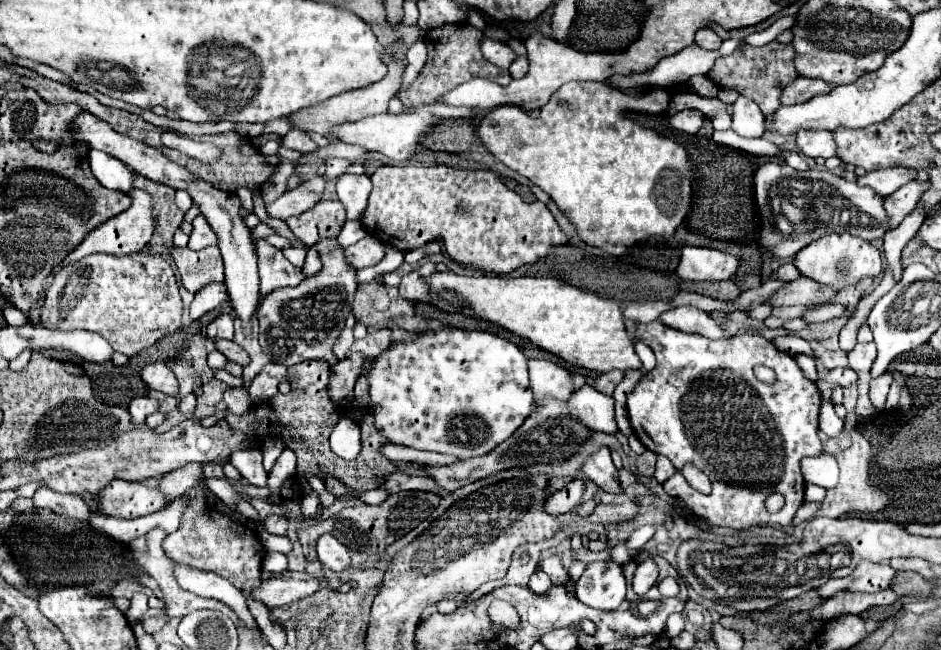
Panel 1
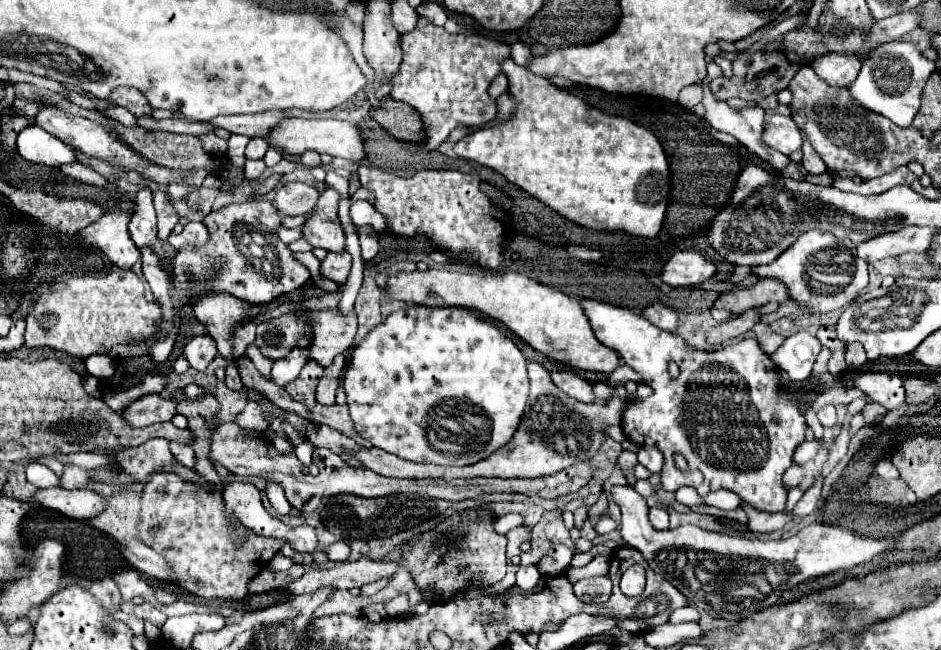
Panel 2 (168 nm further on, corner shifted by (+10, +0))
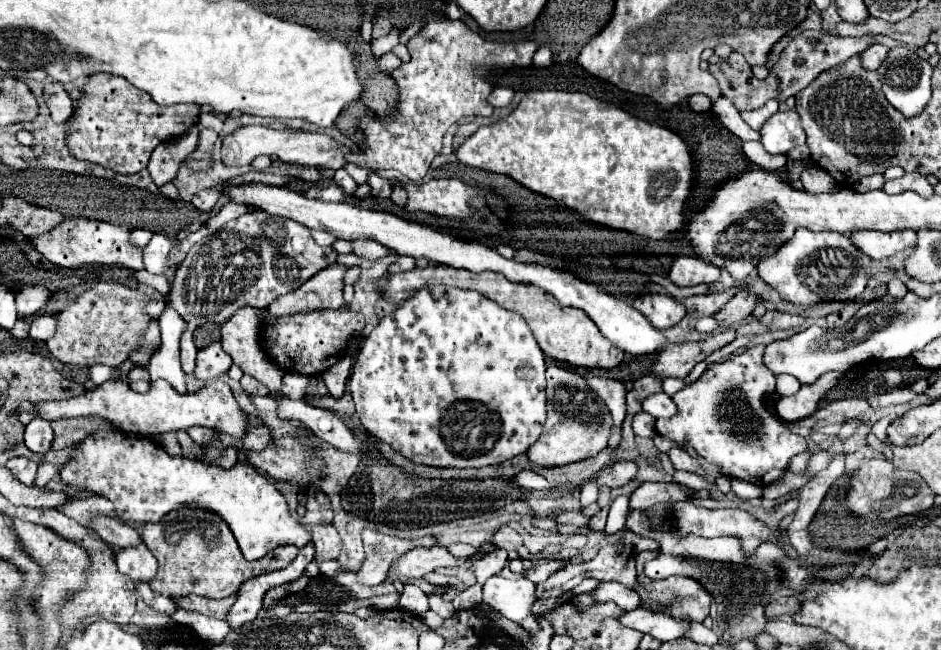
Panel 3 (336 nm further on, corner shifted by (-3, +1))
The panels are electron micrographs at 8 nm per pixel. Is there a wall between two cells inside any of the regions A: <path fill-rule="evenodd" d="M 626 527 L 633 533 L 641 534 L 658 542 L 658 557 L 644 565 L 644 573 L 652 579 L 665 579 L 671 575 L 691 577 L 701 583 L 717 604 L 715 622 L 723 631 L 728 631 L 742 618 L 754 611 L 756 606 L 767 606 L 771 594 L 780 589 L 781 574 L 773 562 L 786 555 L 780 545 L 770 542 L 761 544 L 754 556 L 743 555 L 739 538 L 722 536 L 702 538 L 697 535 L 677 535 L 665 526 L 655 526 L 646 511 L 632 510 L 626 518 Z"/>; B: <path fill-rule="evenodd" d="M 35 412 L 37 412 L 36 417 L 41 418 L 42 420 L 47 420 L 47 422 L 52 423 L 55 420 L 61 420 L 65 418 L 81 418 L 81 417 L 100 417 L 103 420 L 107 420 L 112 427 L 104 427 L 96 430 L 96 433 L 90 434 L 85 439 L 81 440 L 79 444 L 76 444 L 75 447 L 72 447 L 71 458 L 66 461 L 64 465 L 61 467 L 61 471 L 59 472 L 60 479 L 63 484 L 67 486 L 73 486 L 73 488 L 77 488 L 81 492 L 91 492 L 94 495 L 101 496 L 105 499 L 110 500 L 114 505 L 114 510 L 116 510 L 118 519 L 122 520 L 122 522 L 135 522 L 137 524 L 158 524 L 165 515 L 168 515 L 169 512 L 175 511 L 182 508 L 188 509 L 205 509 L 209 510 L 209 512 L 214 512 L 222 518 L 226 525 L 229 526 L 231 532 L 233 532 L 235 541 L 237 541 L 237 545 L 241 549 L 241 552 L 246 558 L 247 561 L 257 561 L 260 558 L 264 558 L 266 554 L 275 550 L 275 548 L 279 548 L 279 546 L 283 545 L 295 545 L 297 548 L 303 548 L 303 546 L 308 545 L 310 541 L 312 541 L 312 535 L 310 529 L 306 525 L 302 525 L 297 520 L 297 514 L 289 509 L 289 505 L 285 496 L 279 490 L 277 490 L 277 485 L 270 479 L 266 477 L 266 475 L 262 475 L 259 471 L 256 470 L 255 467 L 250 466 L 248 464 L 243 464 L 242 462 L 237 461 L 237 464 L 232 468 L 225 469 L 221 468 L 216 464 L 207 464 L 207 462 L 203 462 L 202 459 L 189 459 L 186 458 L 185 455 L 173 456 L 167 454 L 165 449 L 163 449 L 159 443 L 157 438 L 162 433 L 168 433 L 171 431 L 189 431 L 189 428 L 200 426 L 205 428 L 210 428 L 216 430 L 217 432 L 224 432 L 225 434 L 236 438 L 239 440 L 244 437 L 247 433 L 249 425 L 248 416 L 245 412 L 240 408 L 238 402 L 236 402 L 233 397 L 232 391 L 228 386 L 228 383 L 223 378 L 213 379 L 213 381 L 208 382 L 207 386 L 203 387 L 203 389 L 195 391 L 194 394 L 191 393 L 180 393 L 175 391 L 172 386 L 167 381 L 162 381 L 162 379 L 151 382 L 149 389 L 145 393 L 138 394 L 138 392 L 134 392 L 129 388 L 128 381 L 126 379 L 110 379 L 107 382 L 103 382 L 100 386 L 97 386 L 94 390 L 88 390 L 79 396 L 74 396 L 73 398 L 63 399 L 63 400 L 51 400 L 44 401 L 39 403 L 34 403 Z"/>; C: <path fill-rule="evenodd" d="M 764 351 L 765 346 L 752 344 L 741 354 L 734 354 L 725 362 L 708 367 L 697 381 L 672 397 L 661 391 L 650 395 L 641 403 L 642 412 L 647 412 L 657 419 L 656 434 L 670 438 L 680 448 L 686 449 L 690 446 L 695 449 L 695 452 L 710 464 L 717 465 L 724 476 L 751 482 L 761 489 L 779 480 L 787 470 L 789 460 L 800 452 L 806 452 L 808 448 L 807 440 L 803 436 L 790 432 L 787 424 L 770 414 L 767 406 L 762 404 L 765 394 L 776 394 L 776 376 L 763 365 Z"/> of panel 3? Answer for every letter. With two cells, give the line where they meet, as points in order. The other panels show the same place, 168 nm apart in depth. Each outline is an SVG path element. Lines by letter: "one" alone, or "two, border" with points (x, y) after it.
A: one
B: two, border (112, 427), (115, 426), (125, 432), (155, 436)
C: two, border (672, 397), (671, 399), (676, 406), (677, 413), (671, 417), (659, 417), (657, 419)

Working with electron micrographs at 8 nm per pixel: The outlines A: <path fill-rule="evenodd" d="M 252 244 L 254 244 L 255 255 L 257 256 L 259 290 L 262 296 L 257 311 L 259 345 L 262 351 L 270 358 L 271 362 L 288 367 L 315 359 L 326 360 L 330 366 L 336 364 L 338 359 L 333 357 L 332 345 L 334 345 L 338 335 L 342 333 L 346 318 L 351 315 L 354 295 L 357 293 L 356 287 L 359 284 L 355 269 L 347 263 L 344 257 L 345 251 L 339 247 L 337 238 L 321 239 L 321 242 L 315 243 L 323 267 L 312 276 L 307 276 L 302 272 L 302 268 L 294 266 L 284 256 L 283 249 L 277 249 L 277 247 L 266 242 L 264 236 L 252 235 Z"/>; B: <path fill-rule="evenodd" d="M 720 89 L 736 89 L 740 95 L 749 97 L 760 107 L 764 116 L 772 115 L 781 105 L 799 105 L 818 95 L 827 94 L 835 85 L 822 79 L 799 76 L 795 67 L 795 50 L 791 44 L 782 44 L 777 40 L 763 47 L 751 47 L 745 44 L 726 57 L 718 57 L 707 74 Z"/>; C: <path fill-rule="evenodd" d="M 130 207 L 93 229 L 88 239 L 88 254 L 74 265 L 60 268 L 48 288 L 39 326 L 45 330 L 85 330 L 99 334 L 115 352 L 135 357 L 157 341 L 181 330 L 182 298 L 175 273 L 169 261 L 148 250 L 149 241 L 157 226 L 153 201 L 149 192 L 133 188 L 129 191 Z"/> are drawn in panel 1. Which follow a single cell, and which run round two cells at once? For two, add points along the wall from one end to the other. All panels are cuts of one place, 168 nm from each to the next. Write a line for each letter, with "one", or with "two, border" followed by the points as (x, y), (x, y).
A: two, border (307, 277), (295, 286), (283, 286), (262, 297)
B: two, border (798, 75), (782, 91), (780, 95), (782, 104)
C: two, border (147, 249), (145, 248), (137, 253), (126, 255), (101, 251), (89, 254)

